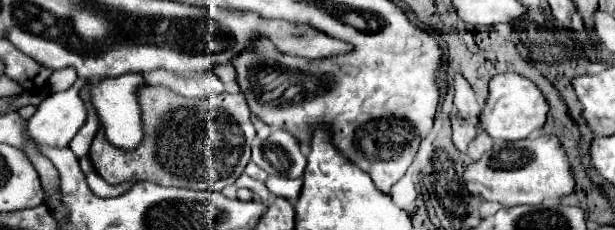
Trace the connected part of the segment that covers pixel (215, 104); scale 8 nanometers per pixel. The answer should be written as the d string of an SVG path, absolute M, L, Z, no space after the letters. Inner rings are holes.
M144 85L138 99L144 121L144 141L138 149L130 153L116 151L100 133L92 141L90 159L94 171L106 183L118 185L122 181L136 179L168 187L222 191L242 175L246 163L250 161L252 139L256 137L250 121L250 109L242 93L222 93L214 99L184 99L166 87ZM208 163L216 173L210 173L210 181L206 181Z

